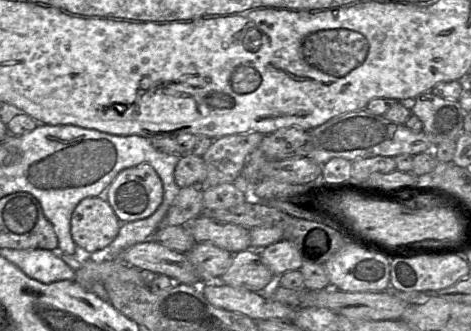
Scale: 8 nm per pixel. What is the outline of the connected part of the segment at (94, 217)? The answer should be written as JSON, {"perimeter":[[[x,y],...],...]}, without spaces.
{"perimeter":[[[104,196],[81,200],[73,210],[70,233],[88,254],[105,249],[118,234],[121,222]]]}

